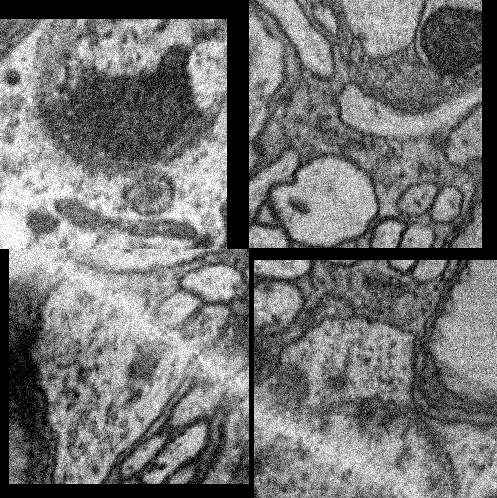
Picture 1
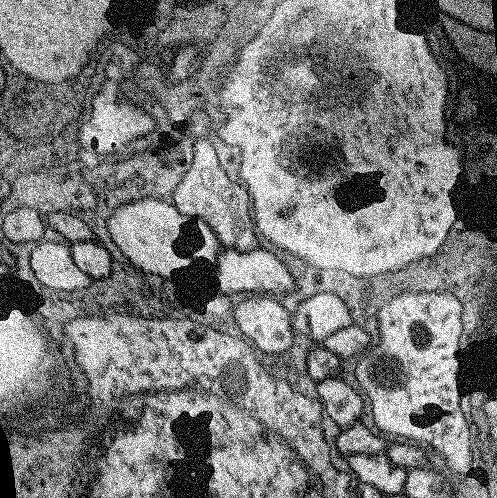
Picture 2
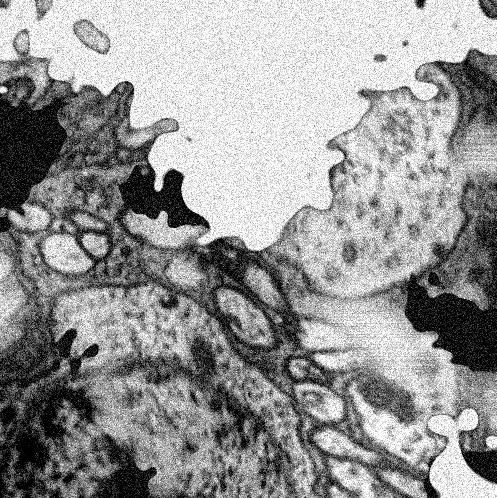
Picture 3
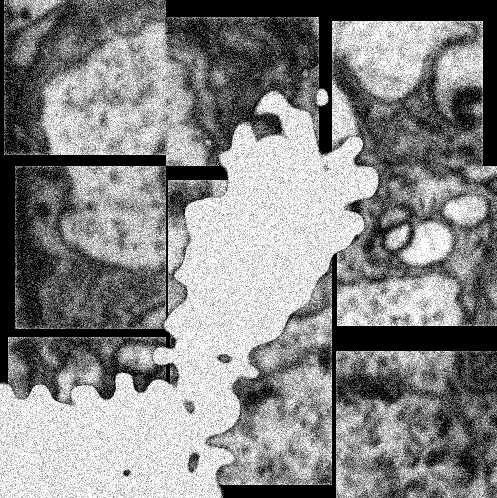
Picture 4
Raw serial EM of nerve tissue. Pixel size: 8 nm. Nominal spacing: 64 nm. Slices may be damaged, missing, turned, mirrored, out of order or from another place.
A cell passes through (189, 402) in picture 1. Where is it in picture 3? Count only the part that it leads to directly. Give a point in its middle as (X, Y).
(327, 439)

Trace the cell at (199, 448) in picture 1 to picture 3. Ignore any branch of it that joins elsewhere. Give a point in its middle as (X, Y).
(353, 477)

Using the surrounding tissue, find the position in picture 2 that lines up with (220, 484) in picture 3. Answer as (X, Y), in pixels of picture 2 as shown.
(253, 491)

